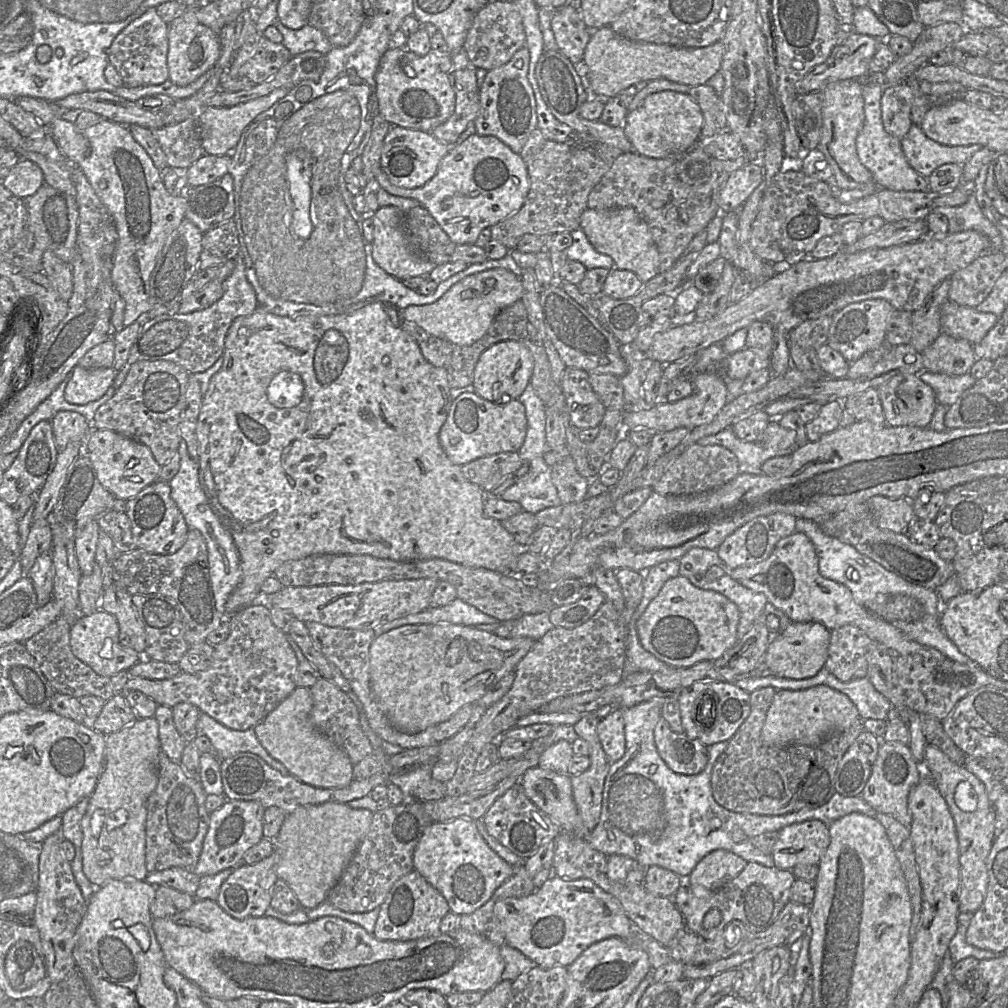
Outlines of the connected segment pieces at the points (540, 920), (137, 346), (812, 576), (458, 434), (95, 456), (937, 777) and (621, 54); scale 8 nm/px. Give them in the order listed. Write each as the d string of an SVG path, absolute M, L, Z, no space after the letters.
M552 874L528 896L499 899L494 915L506 943L542 968L568 967L589 946L610 937L621 938L631 947L644 950L652 969L672 960L666 947L633 923L617 898L587 878L565 880Z
M240 253L234 259L235 267L230 276L223 283L224 293L222 297L210 307L190 313L168 313L153 318L146 318L132 345L126 363L118 370L113 386L118 389L126 378L130 367L139 360L167 360L177 363L190 374L206 371L210 368L224 351L224 343L227 332L232 322L240 316L249 315L258 307L255 291L245 275L245 263Z
M795 531L779 540L764 561L727 570L727 573L741 585L765 594L768 601L793 622L819 622L830 631L849 624L858 627L870 639L881 643L895 654L920 654L927 659L946 659L939 650L911 640L892 623L856 603L851 590L845 585L823 577L818 570L815 546L802 532Z
M466 392L452 401L439 432L439 442L449 460L463 466L475 459L501 452L517 452L527 432L525 407L518 399L505 404L490 402L475 392Z
M92 429L83 453L91 460L101 485L115 498L126 501L157 481L162 468L148 446L108 429Z
M925 747L924 775L936 785L945 799L956 829L959 848L959 912L975 913L983 904L988 889L987 858L994 841L995 813L983 782L964 765L953 762L938 747Z
M609 26L591 31L591 38L584 52L584 62L576 66L576 71L585 80L586 88L598 97L589 99L608 99L616 97L623 90L641 81L667 79L684 85L698 86L706 84L721 69L724 46L717 41L709 46L700 48L674 47L671 45L635 42L616 34Z

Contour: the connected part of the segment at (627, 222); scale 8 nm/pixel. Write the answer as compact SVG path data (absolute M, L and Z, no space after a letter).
M631 207L607 210L587 208L580 217L580 228L599 252L610 256L614 268L634 272L645 283L659 274L659 253L647 223Z

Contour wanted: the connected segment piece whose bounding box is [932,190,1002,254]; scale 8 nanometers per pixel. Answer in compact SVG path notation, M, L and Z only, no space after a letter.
M967 191L968 200L961 206L938 206L932 210L940 213L948 219L949 233L957 233L966 230L975 230L985 235L989 240L989 251L986 254L995 254L1002 250L1002 238L999 230L987 219L981 211L975 191Z

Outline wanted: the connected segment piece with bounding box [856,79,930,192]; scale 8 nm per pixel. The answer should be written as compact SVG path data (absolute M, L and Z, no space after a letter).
M877 79L862 82L864 100L864 124L856 138L856 151L861 163L871 172L879 188L894 191L929 191L928 179L915 171L907 162L901 140L884 129L881 115L881 98L884 86Z

